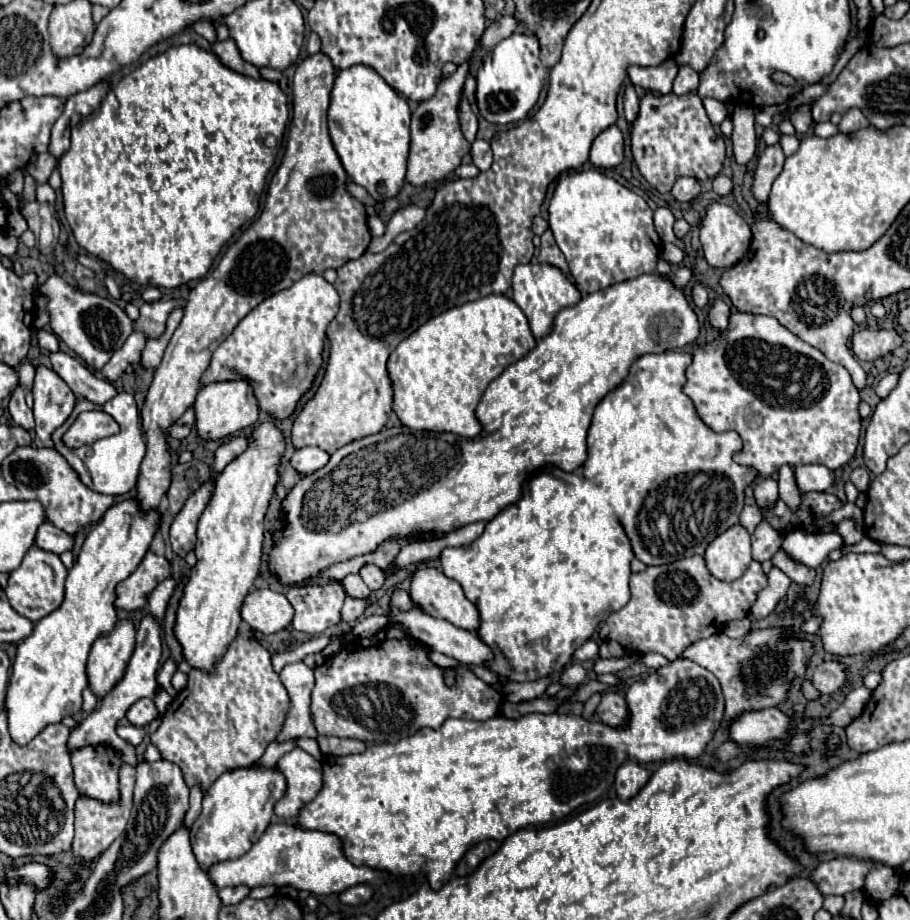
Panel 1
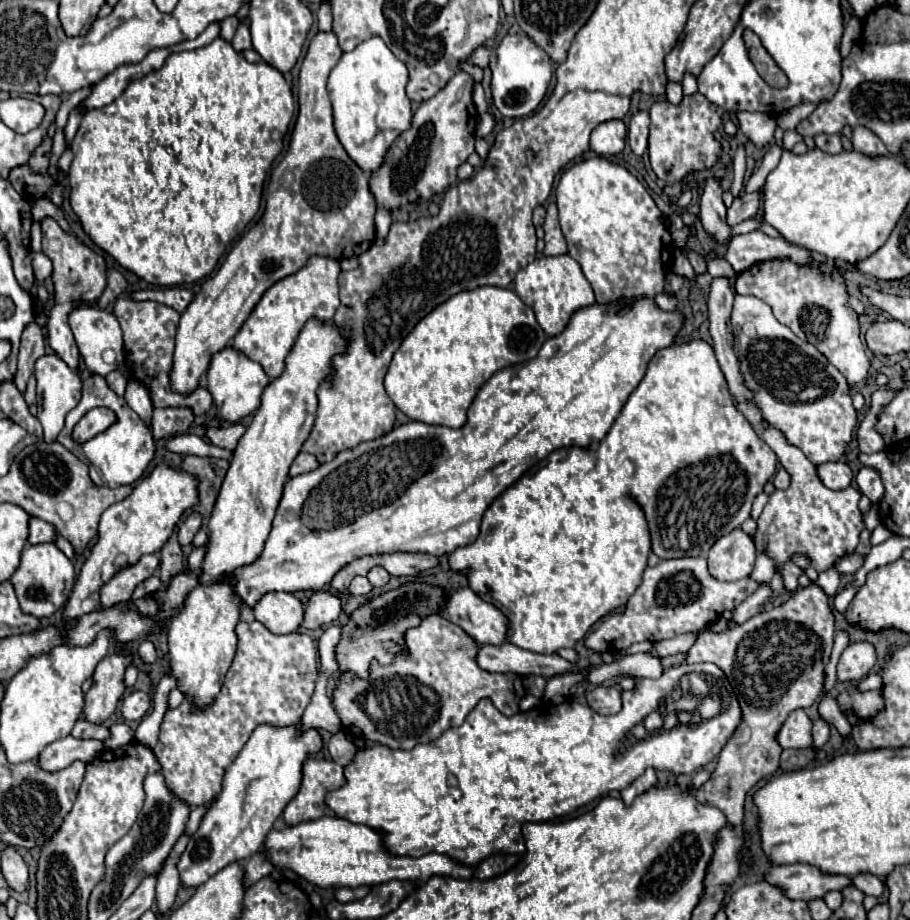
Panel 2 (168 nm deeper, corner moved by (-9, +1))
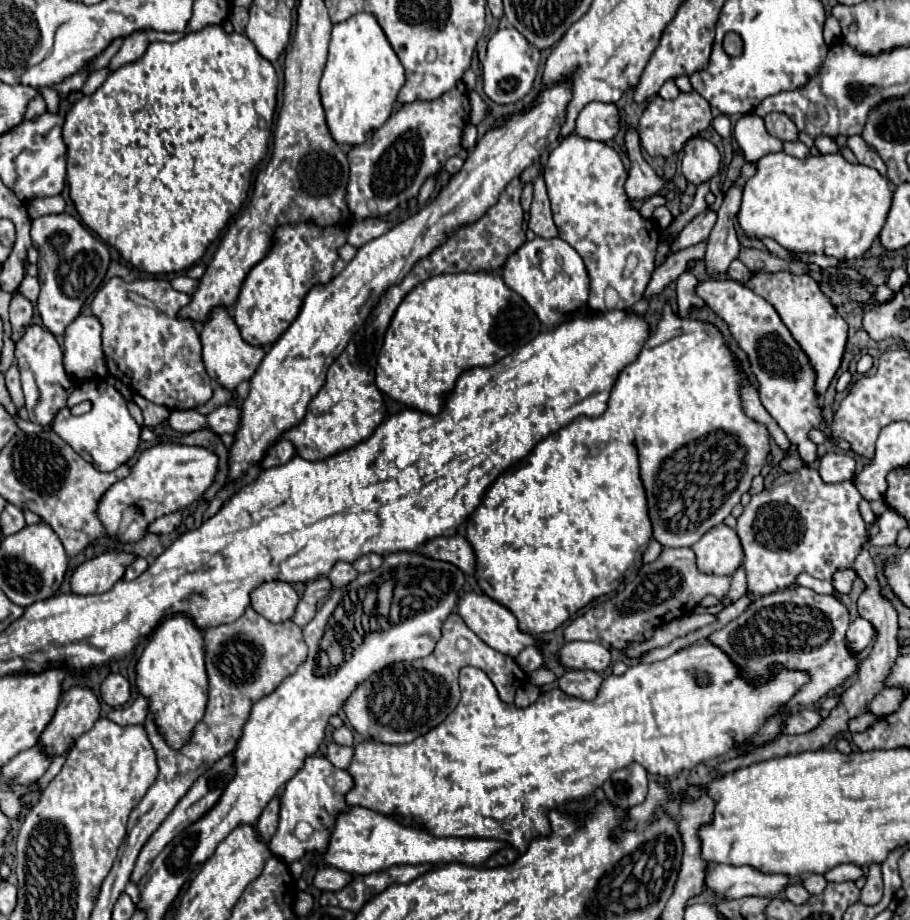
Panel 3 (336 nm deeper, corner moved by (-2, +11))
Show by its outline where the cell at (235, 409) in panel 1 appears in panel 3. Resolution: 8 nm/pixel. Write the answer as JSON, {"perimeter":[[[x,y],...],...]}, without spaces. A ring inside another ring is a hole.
{"perimeter":[[[215,308],[211,318],[203,324],[201,344],[203,344],[203,364],[207,368],[207,374],[227,390],[235,390],[241,382],[251,380],[251,376],[255,374],[257,366],[265,356],[263,348],[251,346],[241,338],[237,324],[233,322],[233,318],[225,308]]]}

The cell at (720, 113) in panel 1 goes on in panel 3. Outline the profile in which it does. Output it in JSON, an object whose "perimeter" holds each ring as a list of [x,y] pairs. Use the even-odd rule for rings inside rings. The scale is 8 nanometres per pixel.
{"perimeter":[[[747,112],[737,120],[733,136],[735,136],[737,144],[741,146],[745,160],[749,164],[757,162],[767,152],[781,152],[783,150],[783,142],[769,136],[763,118],[757,116],[755,112]]]}

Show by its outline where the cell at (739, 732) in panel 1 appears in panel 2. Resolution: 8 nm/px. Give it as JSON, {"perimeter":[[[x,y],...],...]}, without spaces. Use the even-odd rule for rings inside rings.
{"perimeter":[[[796,710],[788,716],[778,732],[778,742],[782,748],[808,748],[812,746],[812,720],[804,710]]]}

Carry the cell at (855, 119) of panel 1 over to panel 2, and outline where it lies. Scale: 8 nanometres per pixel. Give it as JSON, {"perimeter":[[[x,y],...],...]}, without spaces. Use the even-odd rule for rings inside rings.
{"perimeter":[[[856,126],[854,128],[852,144],[854,144],[854,150],[858,150],[860,154],[866,154],[866,156],[888,156],[888,150],[882,144],[882,140],[876,134],[872,134],[868,128],[864,128],[864,126]]]}

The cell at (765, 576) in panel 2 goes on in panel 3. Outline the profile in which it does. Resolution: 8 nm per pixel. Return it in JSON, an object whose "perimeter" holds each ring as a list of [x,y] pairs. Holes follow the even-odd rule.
{"perimeter":[[[741,566],[741,568],[733,574],[731,590],[729,590],[729,594],[721,600],[721,604],[723,604],[723,606],[727,606],[727,604],[735,602],[737,598],[741,598],[745,592],[747,592],[747,574],[745,574],[745,568]]]}

